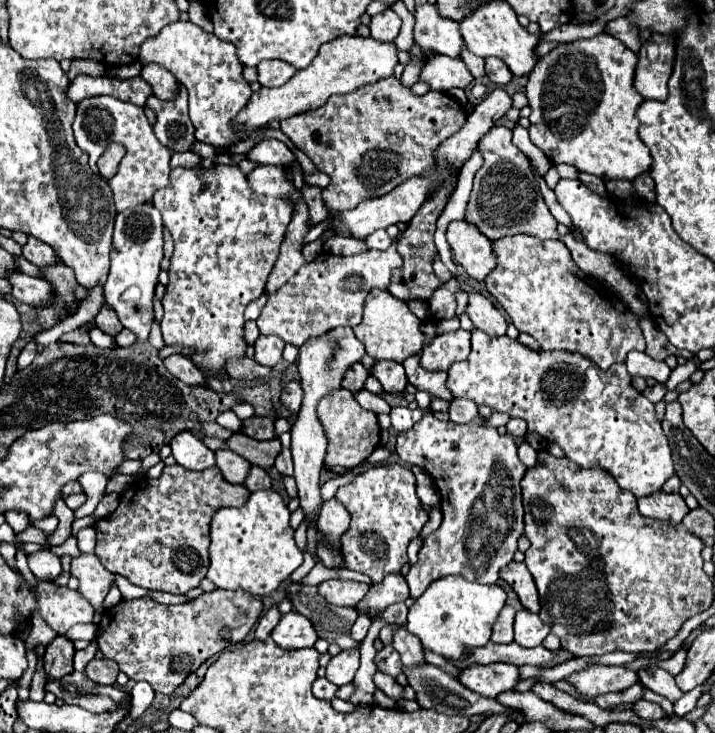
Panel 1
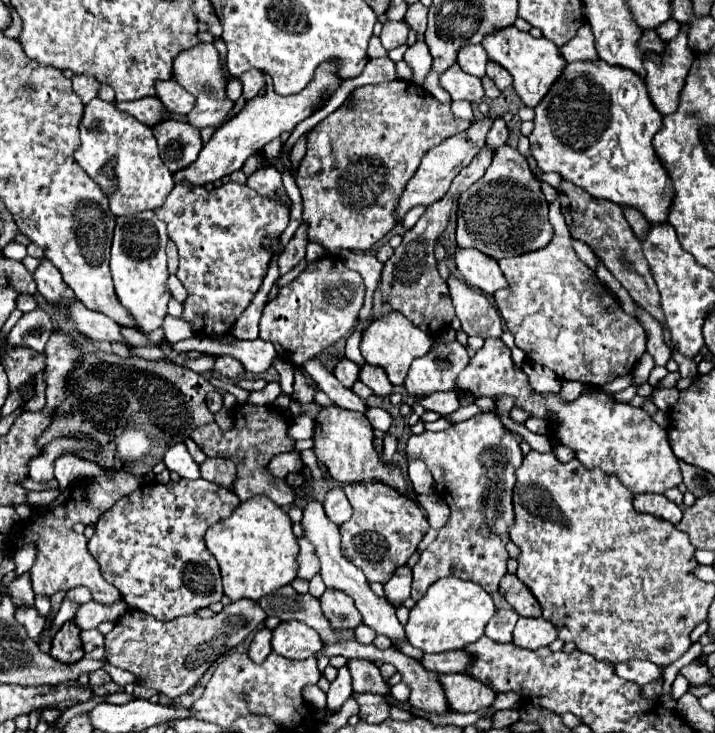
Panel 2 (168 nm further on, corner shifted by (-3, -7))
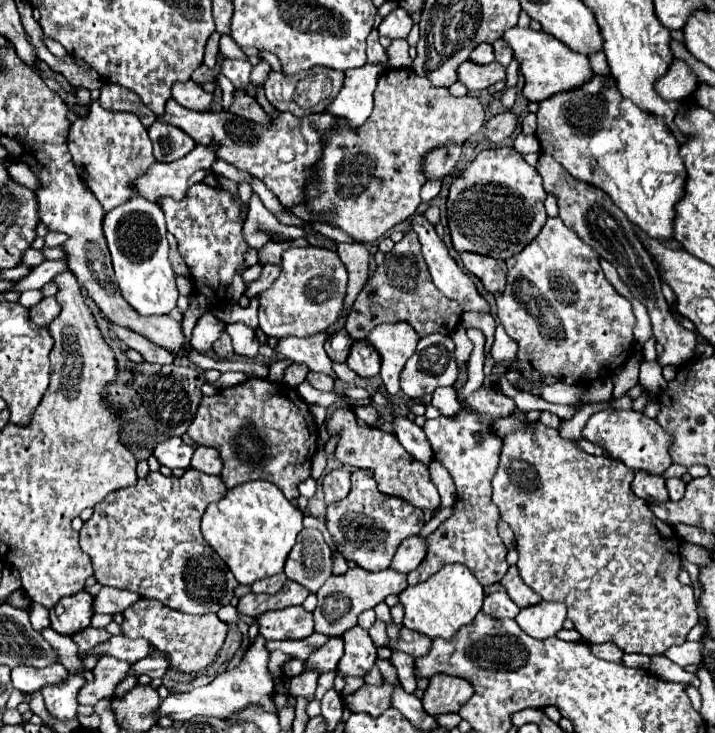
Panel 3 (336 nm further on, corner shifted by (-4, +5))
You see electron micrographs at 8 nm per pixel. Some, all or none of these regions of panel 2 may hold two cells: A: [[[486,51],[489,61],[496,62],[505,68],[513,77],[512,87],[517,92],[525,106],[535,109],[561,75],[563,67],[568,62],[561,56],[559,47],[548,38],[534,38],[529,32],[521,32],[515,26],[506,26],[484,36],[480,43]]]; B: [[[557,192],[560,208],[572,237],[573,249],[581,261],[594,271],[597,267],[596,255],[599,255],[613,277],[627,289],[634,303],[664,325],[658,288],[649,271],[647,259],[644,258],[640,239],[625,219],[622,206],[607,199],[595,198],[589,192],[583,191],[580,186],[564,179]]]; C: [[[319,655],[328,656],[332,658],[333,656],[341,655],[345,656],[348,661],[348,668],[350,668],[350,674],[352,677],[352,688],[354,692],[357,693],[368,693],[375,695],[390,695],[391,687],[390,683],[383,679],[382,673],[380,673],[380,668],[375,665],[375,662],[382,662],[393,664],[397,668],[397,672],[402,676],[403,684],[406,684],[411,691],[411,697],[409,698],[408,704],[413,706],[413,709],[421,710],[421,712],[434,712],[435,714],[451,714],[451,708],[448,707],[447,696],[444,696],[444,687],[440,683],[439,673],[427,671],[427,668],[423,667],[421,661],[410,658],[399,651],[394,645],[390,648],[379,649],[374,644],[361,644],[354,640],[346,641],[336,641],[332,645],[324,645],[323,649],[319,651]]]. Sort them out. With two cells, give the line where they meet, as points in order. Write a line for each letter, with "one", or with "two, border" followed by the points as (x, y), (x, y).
A: one
B: two, border (572, 238), (581, 239), (596, 254)
C: two, border (348, 661), (353, 657), (359, 657), (374, 662)

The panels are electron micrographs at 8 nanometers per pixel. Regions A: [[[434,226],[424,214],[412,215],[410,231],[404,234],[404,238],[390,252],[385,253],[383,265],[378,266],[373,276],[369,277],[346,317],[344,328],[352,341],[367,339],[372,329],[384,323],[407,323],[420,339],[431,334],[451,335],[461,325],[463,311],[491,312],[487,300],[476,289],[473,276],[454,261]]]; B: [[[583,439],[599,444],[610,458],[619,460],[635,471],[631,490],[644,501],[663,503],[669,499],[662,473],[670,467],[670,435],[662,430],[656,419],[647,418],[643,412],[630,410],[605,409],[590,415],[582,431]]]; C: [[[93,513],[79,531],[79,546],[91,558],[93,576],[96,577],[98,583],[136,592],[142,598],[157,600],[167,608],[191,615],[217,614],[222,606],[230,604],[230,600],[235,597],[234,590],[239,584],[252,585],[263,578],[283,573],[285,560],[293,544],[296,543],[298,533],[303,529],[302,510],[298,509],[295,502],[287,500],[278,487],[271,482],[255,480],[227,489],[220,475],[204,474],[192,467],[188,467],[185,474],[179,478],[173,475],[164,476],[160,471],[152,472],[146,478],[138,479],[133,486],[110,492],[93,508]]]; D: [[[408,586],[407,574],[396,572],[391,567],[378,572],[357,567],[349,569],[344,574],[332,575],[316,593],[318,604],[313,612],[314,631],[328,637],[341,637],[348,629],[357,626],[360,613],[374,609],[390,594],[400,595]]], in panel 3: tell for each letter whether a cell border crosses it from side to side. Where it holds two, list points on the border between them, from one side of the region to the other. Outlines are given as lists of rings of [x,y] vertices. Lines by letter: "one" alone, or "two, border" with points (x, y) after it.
A: two, border (410, 231), (417, 236), (420, 253), (431, 281), (445, 295), (454, 299), (463, 310)
B: two, border (635, 471), (642, 470), (661, 475)
C: two, border (227, 489), (220, 499), (205, 508), (200, 530), (203, 539), (239, 583)
D: one

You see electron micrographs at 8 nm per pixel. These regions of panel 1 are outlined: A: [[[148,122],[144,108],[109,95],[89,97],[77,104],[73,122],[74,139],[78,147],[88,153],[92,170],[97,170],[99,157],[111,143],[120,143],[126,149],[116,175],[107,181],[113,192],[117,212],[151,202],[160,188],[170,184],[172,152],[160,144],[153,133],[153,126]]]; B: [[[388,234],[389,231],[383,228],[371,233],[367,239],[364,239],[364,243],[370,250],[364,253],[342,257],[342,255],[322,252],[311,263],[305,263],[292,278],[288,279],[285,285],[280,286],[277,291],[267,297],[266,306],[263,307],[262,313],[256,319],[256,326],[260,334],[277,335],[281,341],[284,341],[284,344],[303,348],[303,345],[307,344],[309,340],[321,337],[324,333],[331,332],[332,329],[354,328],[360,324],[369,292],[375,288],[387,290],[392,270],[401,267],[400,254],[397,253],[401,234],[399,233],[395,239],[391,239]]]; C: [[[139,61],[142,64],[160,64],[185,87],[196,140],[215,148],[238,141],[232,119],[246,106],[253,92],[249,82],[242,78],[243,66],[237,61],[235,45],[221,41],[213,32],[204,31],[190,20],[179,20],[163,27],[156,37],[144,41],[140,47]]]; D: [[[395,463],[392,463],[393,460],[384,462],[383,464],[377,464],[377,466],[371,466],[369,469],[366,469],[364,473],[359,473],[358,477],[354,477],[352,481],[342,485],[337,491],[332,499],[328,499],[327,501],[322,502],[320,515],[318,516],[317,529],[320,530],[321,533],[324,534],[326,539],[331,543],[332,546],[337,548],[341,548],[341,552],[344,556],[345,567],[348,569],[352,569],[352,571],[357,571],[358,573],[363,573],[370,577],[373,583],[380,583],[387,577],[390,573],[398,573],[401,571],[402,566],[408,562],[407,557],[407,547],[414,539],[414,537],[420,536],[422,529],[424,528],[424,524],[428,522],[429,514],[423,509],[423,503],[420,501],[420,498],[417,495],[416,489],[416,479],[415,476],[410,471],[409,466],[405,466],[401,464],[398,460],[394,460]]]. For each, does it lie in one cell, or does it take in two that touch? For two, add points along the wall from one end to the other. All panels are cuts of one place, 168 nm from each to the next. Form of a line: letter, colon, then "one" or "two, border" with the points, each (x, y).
A: one
B: two, border (393, 239), (385, 249), (370, 250)
C: one
D: two, border (335, 495), (350, 515), (349, 524), (339, 540), (341, 547)

